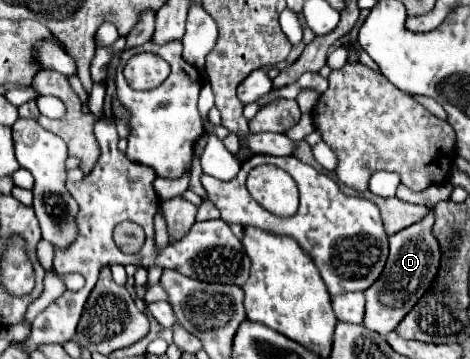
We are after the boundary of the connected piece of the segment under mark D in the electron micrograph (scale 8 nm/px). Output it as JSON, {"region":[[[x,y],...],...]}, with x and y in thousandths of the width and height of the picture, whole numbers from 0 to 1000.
{"region":[[[923,574],[894,618],[830,657],[830,713],[817,741],[817,758],[800,780],[800,791],[791,791],[774,813],[779,819],[774,908],[783,919],[804,925],[813,936],[821,936],[821,925],[834,925],[919,797],[936,747],[936,719],[940,719],[932,669],[919,652],[919,630],[923,630]]]}

